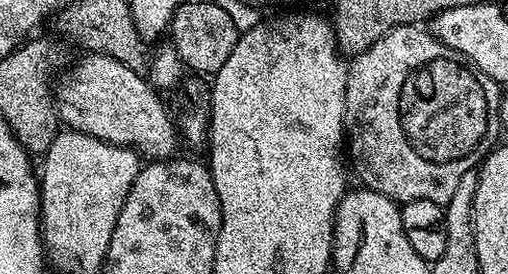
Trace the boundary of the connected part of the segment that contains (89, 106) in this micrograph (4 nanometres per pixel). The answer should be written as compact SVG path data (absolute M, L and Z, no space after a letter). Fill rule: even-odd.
M93 51L85 54L70 69L70 74L62 81L62 86L56 89L56 108L58 120L67 130L83 133L109 145L129 145L139 155L146 159L170 159L175 156L174 148L180 145L180 137L176 132L176 121L166 110L159 94L145 76L138 74L137 68L120 63L120 59L112 59L106 53Z

